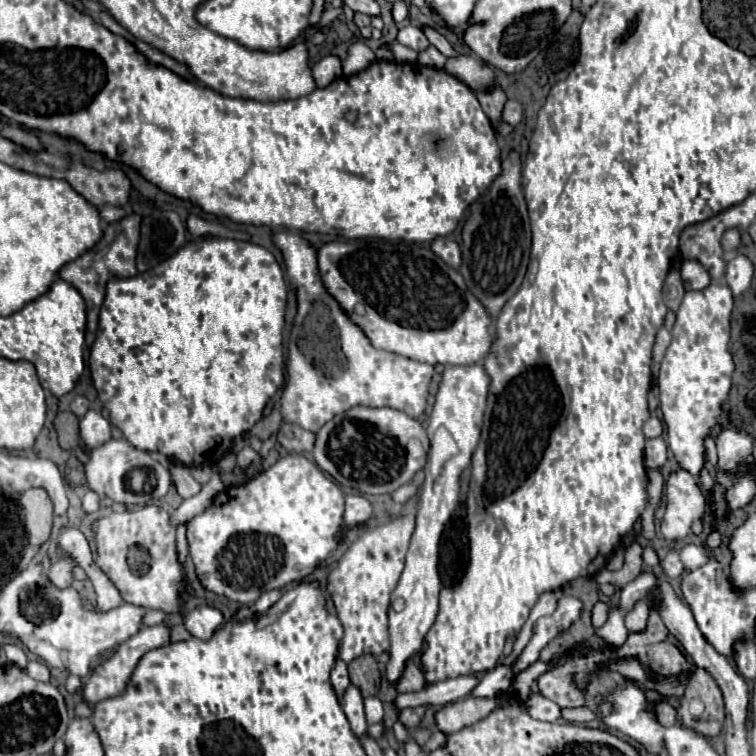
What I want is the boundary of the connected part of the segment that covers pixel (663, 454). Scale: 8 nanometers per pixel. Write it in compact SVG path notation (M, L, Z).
M663 438L647 440L643 456L645 456L645 466L647 468L661 468L665 464L665 460L667 460L667 444L665 444L665 440Z

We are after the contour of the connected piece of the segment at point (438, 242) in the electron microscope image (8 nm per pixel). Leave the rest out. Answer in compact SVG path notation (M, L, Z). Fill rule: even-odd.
M447 236L447 238L435 238L435 242L431 242L431 250L443 258L443 262L447 262L451 268L459 268L461 264L461 250L457 246L457 242Z

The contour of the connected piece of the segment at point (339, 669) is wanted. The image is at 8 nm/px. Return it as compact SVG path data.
M337 660L333 670L331 670L331 684L337 692L337 696L341 698L349 686L349 674L347 674L347 664L343 660Z

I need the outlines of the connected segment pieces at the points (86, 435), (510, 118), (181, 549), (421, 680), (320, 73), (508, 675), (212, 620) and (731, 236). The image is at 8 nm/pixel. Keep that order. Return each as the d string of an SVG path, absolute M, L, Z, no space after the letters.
M89 410L79 420L79 434L81 434L81 442L85 444L85 448L91 450L91 448L101 446L103 442L111 440L111 426L101 412Z
M507 100L503 114L501 114L501 120L511 126L517 126L521 122L521 118L523 118L523 106L517 100Z
M185 524L177 528L177 554L179 554L179 564L185 570L185 560L187 560L187 540L185 540Z
M411 658L411 662L407 662L407 666L403 670L403 678L399 678L395 688L397 688L397 692L417 692L417 690L425 688L425 676L423 676L417 660Z
M325 56L313 66L313 78L319 88L325 88L327 84L331 84L335 78L341 78L341 76L343 76L343 68L337 56Z
M497 664L493 670L489 670L489 672L485 672L481 676L481 682L471 692L471 696L491 698L491 696L499 696L501 692L505 694L507 688L509 688L509 684L511 684L511 680L513 680L513 666Z
M197 606L185 616L185 628L199 640L209 640L223 622L223 614L213 606Z
M737 228L727 230L727 232L723 234L721 244L723 244L723 250L735 250L735 248L739 246L739 230L737 230Z

